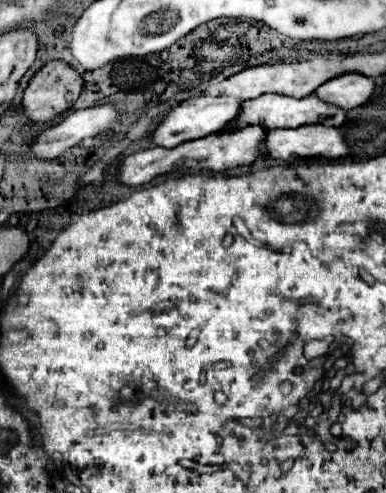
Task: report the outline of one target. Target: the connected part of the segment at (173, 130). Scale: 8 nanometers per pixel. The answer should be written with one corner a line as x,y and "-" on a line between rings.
189,97
183,103
179,103
175,109
169,111
169,115
157,125
157,129
151,133
151,141
159,147
177,147
179,143
201,139
209,133
221,131
231,119
239,113
239,99
233,97

